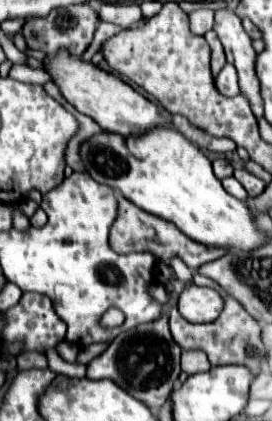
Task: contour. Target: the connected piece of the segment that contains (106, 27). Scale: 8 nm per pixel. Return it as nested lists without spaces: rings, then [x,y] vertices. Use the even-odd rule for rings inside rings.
[[[100,22],[94,34],[94,38],[90,44],[90,48],[87,48],[86,52],[82,54],[82,58],[84,58],[84,60],[90,60],[90,58],[94,56],[96,50],[100,48],[101,44],[105,40],[109,39],[124,29],[124,27],[117,26],[109,22]]]

